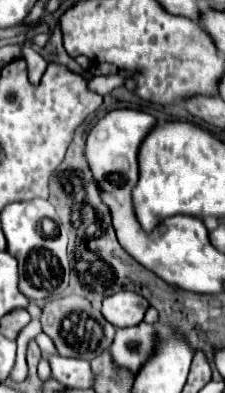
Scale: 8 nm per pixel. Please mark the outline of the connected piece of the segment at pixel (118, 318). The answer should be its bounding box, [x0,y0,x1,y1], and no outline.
[102,290,150,328]

